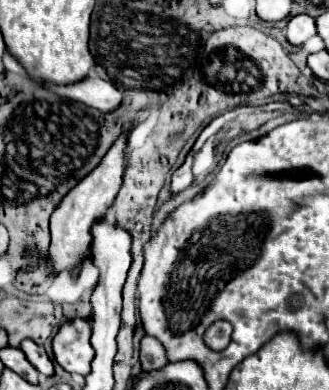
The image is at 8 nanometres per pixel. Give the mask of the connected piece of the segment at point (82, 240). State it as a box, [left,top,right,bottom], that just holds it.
[49,133,127,273]

